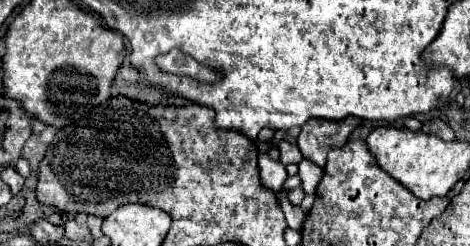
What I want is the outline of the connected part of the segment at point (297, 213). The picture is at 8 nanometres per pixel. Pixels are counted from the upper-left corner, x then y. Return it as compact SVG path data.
M279 194L279 206L287 218L287 226L293 230L301 230L303 228L303 220L305 220L305 212L299 206L289 204L285 194Z

